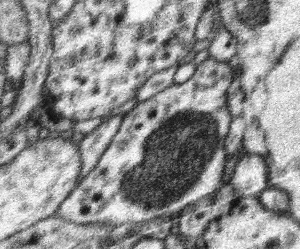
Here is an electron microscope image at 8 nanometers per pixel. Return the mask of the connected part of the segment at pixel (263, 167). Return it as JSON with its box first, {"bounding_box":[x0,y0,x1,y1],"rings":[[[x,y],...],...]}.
{"bounding_box":[229,153,269,197],"rings":[[[244,153],[229,182],[243,197],[259,197],[269,186],[269,163],[263,155]]]}

